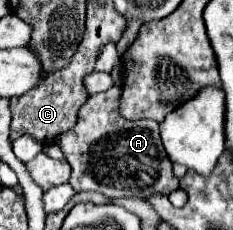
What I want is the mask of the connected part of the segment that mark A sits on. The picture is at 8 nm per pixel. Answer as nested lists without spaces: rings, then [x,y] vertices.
[[[113,86],[103,94],[89,96],[79,110],[77,124],[61,134],[59,148],[67,156],[73,172],[69,184],[75,192],[97,190],[107,198],[113,192],[161,192],[169,194],[179,188],[179,178],[173,174],[173,162],[163,150],[159,124],[155,120],[127,120],[119,114],[121,88]]]

